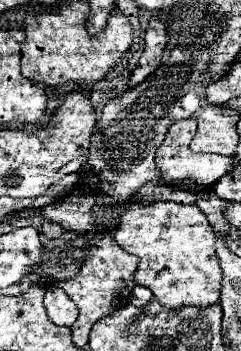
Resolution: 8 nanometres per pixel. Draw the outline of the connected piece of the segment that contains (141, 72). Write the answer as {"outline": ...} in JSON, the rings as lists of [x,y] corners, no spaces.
{"outline":[[[153,17],[149,21],[149,25],[147,25],[147,31],[145,31],[145,49],[143,49],[143,55],[139,59],[137,69],[131,75],[129,85],[137,85],[139,81],[145,81],[147,71],[155,71],[159,67],[165,43],[167,43],[165,23],[159,21],[157,17]]]}

